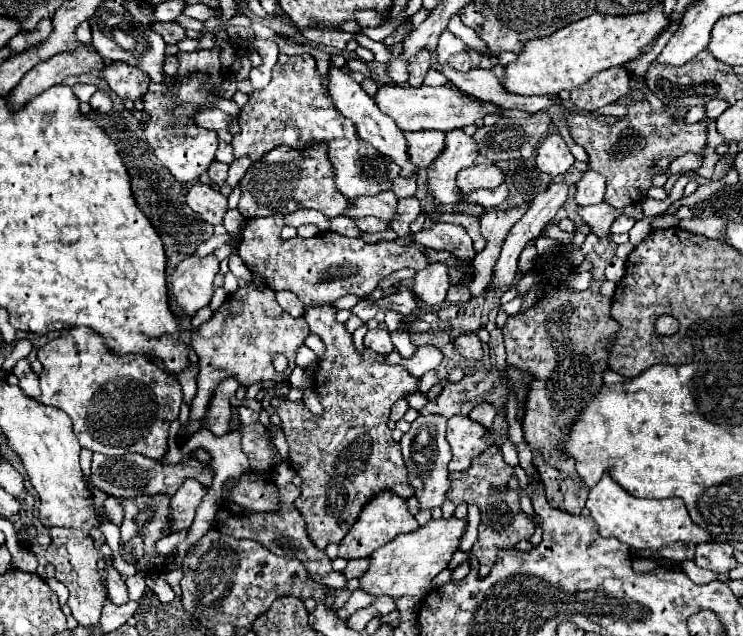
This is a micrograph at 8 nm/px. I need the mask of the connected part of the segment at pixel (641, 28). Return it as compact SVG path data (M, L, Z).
M661 4L651 6L651 10L643 14L631 16L605 16L595 12L579 22L557 30L547 38L527 40L517 60L503 68L503 88L511 94L521 96L559 94L561 90L575 90L591 76L635 60L639 56L639 50L649 44L663 28L667 28L667 20L669 18L663 14Z

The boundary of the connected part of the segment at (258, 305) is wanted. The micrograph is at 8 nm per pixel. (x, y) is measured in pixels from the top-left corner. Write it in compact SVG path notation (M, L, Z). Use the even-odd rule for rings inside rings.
M253 276L253 284L239 288L233 296L229 296L223 306L213 314L209 322L205 322L197 332L193 332L191 344L199 356L199 376L197 376L197 394L191 402L187 424L181 426L181 436L189 438L187 426L191 422L201 421L207 412L207 402L211 402L211 394L215 386L233 376L241 386L251 386L261 380L287 382L295 368L295 352L309 336L309 326L305 318L289 316L275 300L275 292L265 286L261 276ZM261 284L261 288L255 288ZM285 354L289 358L289 368L285 372L277 372L273 368L273 356Z

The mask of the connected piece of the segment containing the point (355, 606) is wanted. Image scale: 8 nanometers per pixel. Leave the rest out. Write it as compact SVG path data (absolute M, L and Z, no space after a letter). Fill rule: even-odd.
M356 589L350 596L349 600L345 605L338 610L337 615L339 618L347 620L353 613L355 613L360 608L366 608L373 602L375 602L376 597L360 590Z

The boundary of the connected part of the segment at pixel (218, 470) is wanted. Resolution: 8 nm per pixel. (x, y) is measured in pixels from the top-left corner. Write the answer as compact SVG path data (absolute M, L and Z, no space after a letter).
M201 426L187 442L183 442L183 456L195 448L205 448L213 456L213 472L215 480L223 484L229 476L243 476L249 472L249 460L241 450L241 434L237 430L229 430L225 436L215 436L213 432Z

